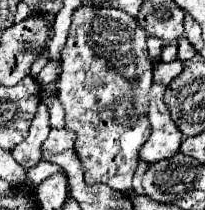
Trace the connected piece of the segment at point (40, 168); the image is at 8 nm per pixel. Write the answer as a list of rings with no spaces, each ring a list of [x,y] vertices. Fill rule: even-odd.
[[[41,161],[37,167],[33,167],[33,169],[29,171],[29,177],[35,179],[35,181],[45,181],[47,177],[51,177],[51,175],[55,175],[55,173],[63,173],[63,169],[61,169],[59,165]]]

